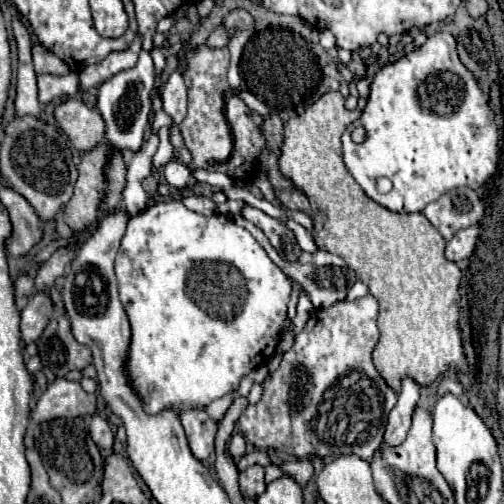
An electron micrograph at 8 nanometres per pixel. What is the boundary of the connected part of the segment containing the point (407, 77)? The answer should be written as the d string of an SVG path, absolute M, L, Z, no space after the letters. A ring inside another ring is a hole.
M449 32L429 36L421 48L379 68L371 80L369 100L357 124L365 128L365 140L355 144L351 134L343 134L343 162L365 194L393 212L421 212L429 202L435 202L445 194L445 190L451 190L453 186L469 186L475 190L497 170L499 134L493 110L487 106L487 98L481 94L477 80L461 64L455 38ZM379 178L389 178L393 190L381 194L377 190Z

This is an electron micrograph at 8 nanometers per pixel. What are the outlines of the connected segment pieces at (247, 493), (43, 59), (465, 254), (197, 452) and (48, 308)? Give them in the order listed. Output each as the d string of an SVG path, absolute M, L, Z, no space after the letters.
M249 466L247 470L239 473L239 487L241 494L245 498L257 498L259 494L265 492L265 482L263 482L263 468L261 466Z
M35 44L33 46L33 66L37 74L65 74L69 72L69 66L57 58L51 50Z
M471 226L471 228L465 228L465 230L457 232L457 234L447 242L445 258L451 260L451 262L459 262L459 260L469 258L469 256L473 254L473 250L475 250L477 234L479 234L479 226Z
M203 408L185 410L185 412L181 412L179 418L181 418L183 430L187 434L189 448L193 452L193 456L197 460L209 458L209 454L215 450L213 438L215 438L215 432L217 432L219 424L215 424Z
M35 294L31 302L25 306L25 310L21 310L21 340L25 344L35 342L51 316L53 316L53 302L49 294Z

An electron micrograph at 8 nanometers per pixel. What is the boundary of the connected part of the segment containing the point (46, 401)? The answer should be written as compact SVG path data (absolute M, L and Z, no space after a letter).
M55 378L31 410L31 420L45 422L53 418L75 418L95 412L95 394L87 394L79 382Z

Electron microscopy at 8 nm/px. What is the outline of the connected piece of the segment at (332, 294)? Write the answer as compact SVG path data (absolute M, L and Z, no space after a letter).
M235 214L233 220L235 220L239 226L247 228L247 230L257 238L257 242L265 248L265 252L269 254L269 258L287 274L287 278L293 280L293 282L297 282L297 286L307 292L309 300L313 302L313 306L315 306L317 310L319 310L319 308L329 308L331 304L335 304L335 302L339 302L339 300L345 300L347 290L355 284L355 280L357 280L357 278L355 278L355 272L353 272L353 270L343 262L343 258L339 258L337 254L331 254L331 252L325 252L325 250L301 252L301 256L299 256L295 262L287 262L287 260L283 260L283 258L277 254L277 250L269 244L267 236L265 236L255 224L251 224L251 222L247 222L245 218L241 218L241 214Z

